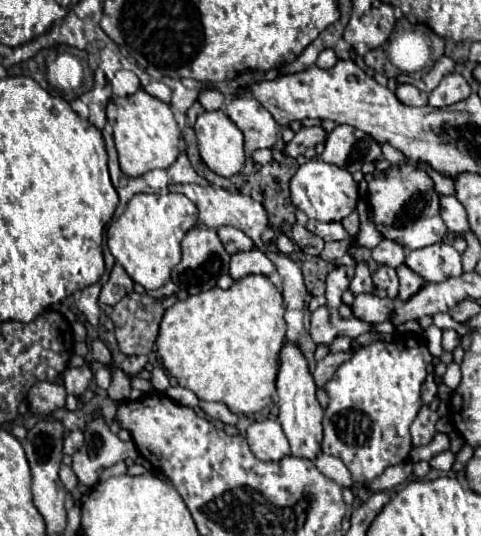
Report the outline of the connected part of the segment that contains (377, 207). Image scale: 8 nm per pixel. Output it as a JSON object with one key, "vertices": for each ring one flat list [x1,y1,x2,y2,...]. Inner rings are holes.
{"vertices":[[391,166,387,168,385,178,375,176,369,182,369,208,381,234,399,242,403,248,425,248,441,242,447,236,445,222,439,216,439,194,435,192,431,178,419,168]]}

